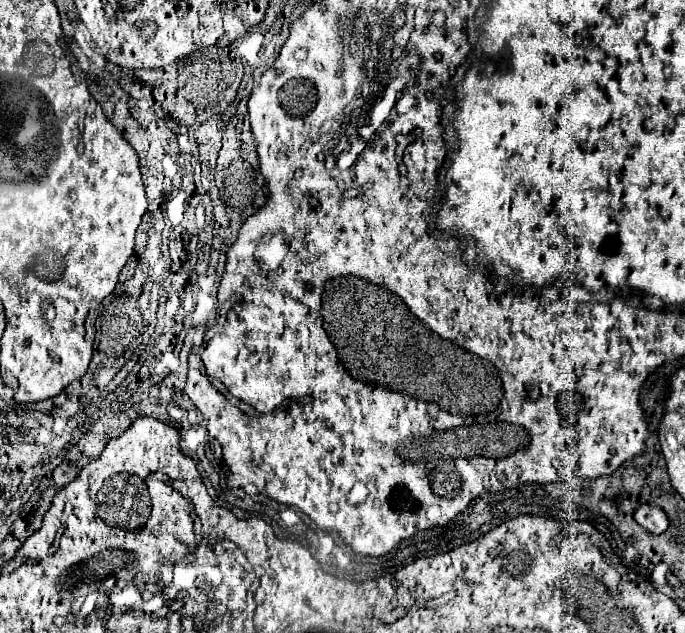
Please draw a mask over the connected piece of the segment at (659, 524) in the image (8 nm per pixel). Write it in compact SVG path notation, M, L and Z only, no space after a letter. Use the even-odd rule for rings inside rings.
M638 505L634 511L634 519L638 525L654 535L662 534L669 526L668 515L658 505Z

